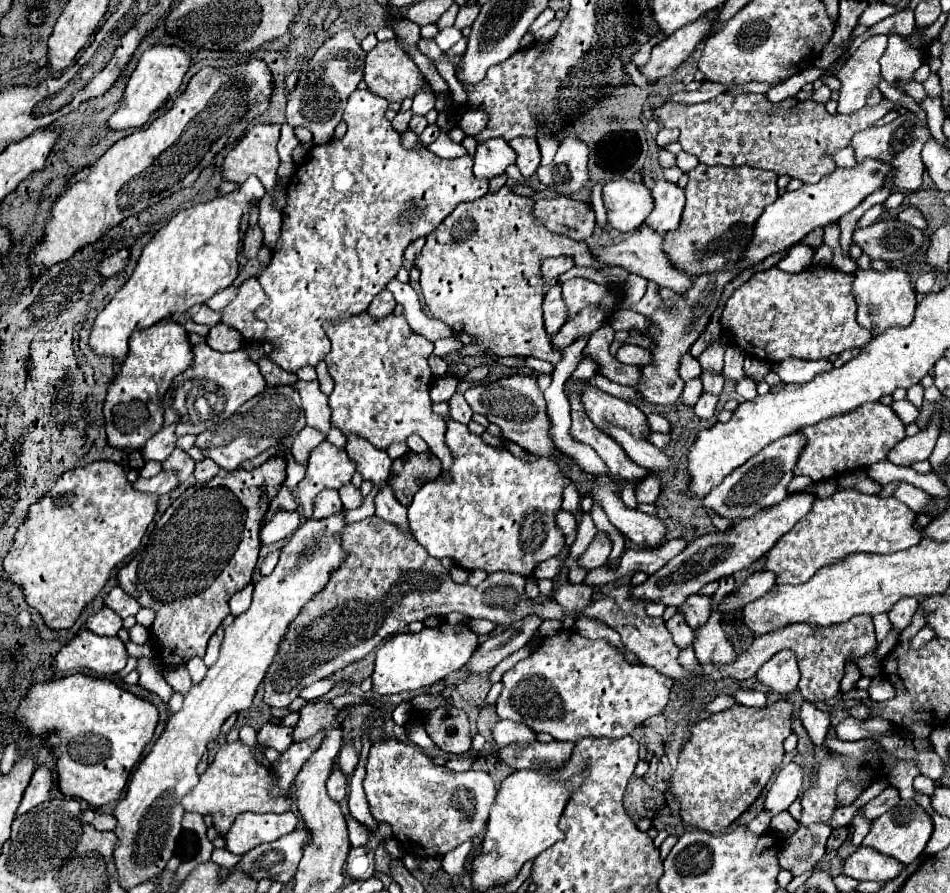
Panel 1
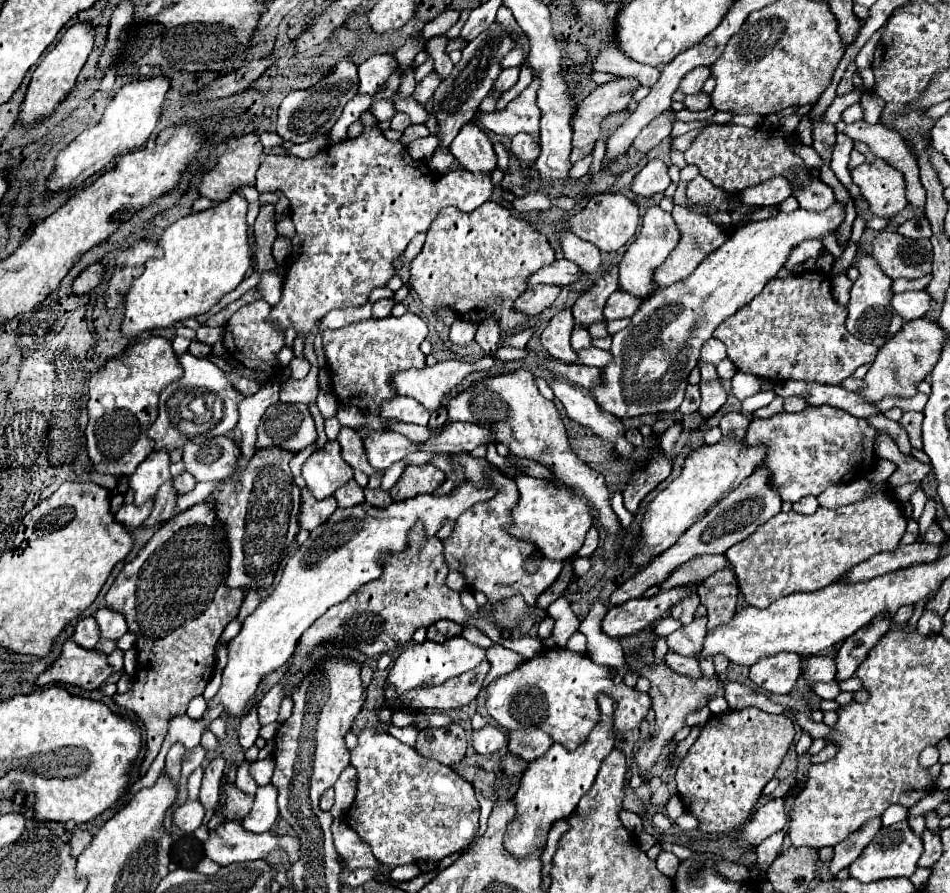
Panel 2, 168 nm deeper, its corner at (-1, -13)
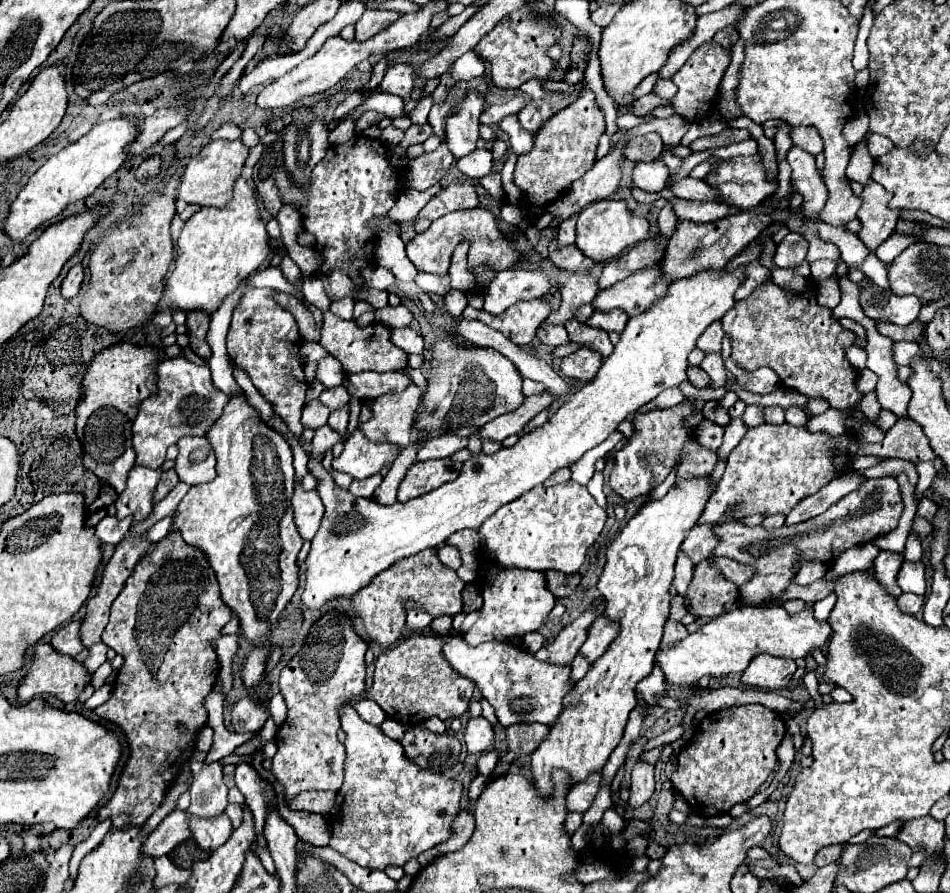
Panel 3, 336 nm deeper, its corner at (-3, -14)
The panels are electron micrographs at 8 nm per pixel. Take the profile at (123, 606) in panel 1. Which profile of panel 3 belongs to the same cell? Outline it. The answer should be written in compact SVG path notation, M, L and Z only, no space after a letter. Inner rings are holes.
M99 642L95 648L89 650L89 656L83 660L83 666L87 670L87 674L93 674L105 660L107 660L107 646L103 642Z

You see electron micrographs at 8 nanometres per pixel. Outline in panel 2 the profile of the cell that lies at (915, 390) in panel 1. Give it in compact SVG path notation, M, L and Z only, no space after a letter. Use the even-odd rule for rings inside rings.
M909 411L901 417L901 425L907 429L909 433L909 441L913 447L923 447L921 443L921 423L923 423L923 413L915 413L915 411Z

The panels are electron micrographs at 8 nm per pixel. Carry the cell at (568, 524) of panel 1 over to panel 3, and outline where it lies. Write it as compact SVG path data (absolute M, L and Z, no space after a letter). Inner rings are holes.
M569 480L551 488L535 486L531 492L523 494L523 498L517 498L509 502L507 506L501 506L483 526L479 528L481 538L481 554L485 550L485 556L489 562L493 562L499 570L501 568L521 568L521 570L557 570L563 574L577 574L579 568L585 562L587 550L595 544L599 538L603 524L607 520L605 510L595 502L595 498L587 492L585 486Z

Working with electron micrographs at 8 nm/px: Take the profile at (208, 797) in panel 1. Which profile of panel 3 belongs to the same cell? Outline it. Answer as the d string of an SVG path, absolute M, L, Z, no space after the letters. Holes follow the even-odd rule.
M173 810L157 828L149 834L149 838L141 846L143 856L163 856L169 854L177 844L191 838L191 830L187 826L187 812Z

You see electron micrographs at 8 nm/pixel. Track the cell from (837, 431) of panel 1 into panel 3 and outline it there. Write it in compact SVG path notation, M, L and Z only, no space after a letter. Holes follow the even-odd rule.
M763 424L757 428L749 428L743 440L729 454L725 474L717 486L717 492L707 500L707 506L699 516L699 524L717 524L723 516L787 516L803 498L815 494L835 478L831 462L833 456L829 448L839 444L839 448L847 452L847 446L853 440L855 436L851 434L833 440L827 434L811 434L805 426L797 428L791 424Z

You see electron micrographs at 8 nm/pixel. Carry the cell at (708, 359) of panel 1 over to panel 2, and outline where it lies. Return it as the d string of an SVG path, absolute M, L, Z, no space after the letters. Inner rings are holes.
M709 339L705 341L703 349L701 349L701 357L699 361L701 363L711 363L711 365L719 365L723 359L727 359L727 351L725 351L725 345L721 345L721 341L717 339Z

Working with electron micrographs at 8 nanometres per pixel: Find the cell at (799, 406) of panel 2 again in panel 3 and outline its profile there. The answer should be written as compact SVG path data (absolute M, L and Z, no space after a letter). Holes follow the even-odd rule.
M791 408L791 410L785 412L785 420L791 422L791 424L795 424L795 426L805 426L807 414L803 410L799 410L799 408Z

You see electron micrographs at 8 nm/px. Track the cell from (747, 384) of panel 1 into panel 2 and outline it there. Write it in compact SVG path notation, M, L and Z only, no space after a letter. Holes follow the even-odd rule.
M735 373L733 377L733 395L739 399L739 401L745 401L747 397L755 395L761 391L761 383L755 375L747 375L747 373Z

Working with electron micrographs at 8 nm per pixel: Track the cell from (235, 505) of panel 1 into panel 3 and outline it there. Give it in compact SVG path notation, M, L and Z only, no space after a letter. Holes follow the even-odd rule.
M179 532L169 534L159 544L155 544L153 552L143 556L133 574L127 578L121 594L111 606L111 620L103 632L103 642L123 656L123 666L117 672L111 698L93 712L123 730L129 742L129 760L125 762L111 800L97 812L97 822L109 818L113 830L141 826L159 808L163 796L181 774L181 766L191 760L195 750L195 734L207 724L203 700L213 690L219 674L217 654L209 642L221 636L221 628L231 620L231 616L231 610L219 596L219 584L205 562L205 554L199 548L185 544ZM153 560L159 560L159 564L155 564L155 568L159 566L157 572L153 570ZM179 726L185 726L187 732L181 734Z

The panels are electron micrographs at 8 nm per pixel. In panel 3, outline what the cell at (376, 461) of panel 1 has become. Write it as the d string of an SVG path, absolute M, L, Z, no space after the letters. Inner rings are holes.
M345 404L345 406L339 408L339 410L333 410L333 412L329 414L329 420L327 420L327 424L329 424L335 432L339 432L339 434L345 434L345 432L347 432L347 422L349 422L349 404Z

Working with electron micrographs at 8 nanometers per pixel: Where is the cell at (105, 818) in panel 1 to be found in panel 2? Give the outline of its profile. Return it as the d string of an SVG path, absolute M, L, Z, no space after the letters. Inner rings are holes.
M75 831L73 837L69 839L69 845L71 845L71 853L73 855L79 855L81 851L85 851L89 847L89 841L93 839L93 835L89 831Z

